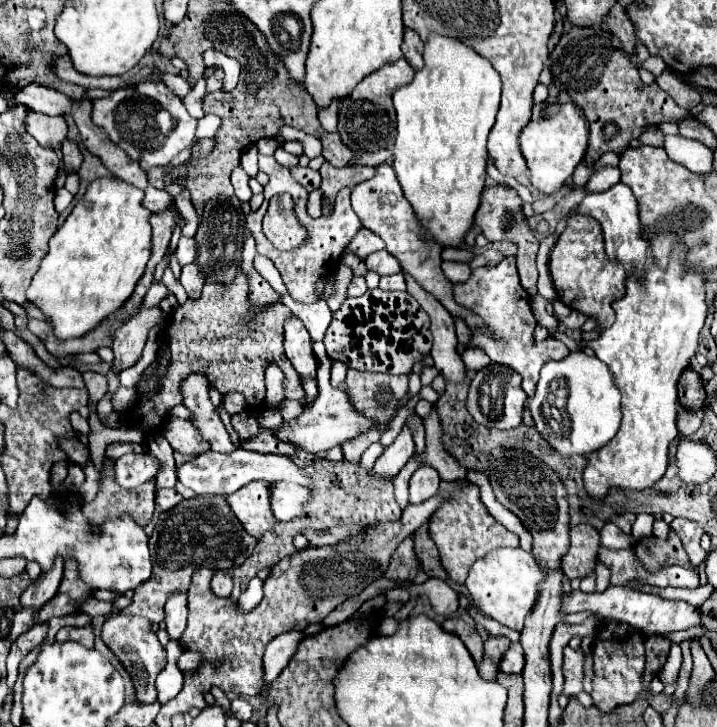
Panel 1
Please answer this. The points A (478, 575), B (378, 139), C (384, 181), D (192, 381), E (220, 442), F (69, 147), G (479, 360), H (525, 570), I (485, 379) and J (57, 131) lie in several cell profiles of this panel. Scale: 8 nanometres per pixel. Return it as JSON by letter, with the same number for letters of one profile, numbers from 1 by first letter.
{"A":1,"B":2,"C":3,"D":4,"E":4,"F":5,"G":6,"H":1,"I":7,"J":8}

